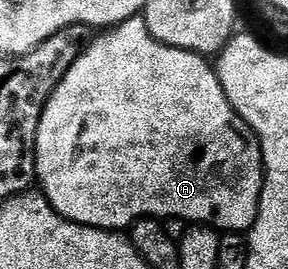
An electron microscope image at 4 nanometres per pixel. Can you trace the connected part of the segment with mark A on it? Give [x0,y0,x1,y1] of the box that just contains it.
[36,17,266,233]

